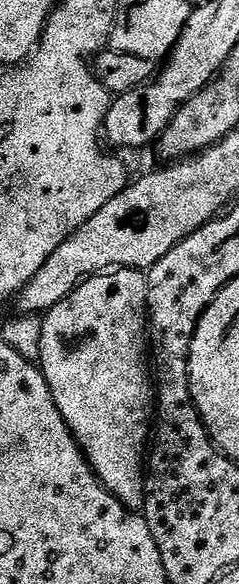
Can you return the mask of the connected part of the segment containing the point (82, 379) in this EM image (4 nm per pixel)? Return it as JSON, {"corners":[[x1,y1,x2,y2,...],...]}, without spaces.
{"corners":[[138,269,111,270,105,274,85,279,68,296,61,300,56,307,49,309,41,318,42,334,40,335,40,355,37,364,40,366,44,379,52,391,52,399,64,419,64,423,74,433,78,446,86,456,86,462,94,469,98,481,113,495,127,510,138,511,146,504,146,482,144,480,144,458,148,453,148,442,152,437,152,410,156,405,156,393,152,388,152,377,146,374,148,365,148,307,147,307,147,276]]}

